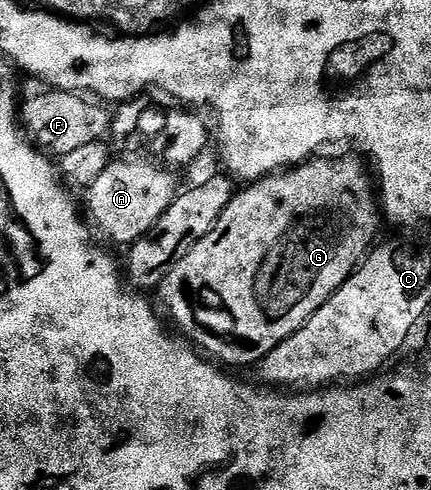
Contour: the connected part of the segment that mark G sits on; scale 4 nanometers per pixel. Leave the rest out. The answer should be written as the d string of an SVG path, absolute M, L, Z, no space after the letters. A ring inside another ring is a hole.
M319 155L314 159L308 159L301 165L288 167L278 173L271 174L270 177L263 178L261 181L240 188L232 197L229 207L225 207L225 211L221 211L221 219L217 219L217 223L209 231L209 235L202 237L171 268L169 275L165 275L165 279L159 284L157 296L163 300L168 315L175 320L176 326L174 325L174 328L184 338L190 339L200 350L206 351L216 362L222 363L224 366L251 364L254 366L263 357L269 355L283 340L289 339L351 278L352 273L359 268L359 262L371 252L376 244L377 238L375 236L379 233L379 217L381 221L381 197L377 192L377 185L372 174L370 172L367 172L368 174L359 173L360 158L358 156L355 156L356 158L323 156Z

